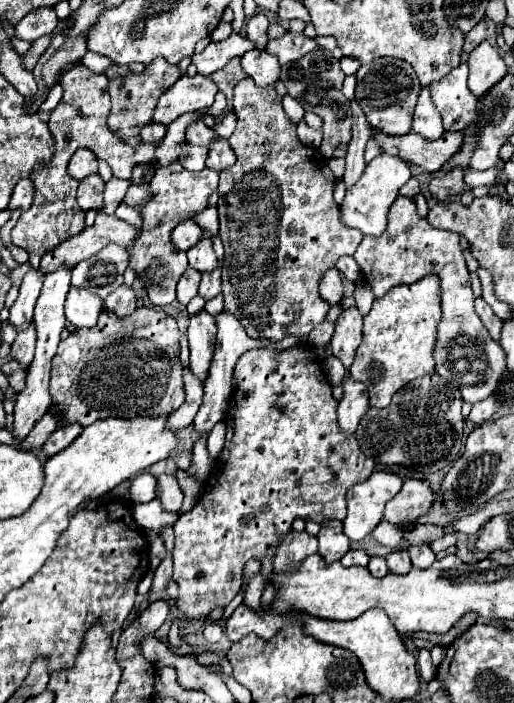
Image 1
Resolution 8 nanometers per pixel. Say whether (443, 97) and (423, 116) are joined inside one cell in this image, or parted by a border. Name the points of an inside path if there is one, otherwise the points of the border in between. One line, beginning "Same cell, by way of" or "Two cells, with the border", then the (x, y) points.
Two cells, with the border (429, 87), (431, 98), (433, 99), (434, 105), (437, 107), (437, 110), (440, 112), (443, 121), (443, 126), (446, 131)

